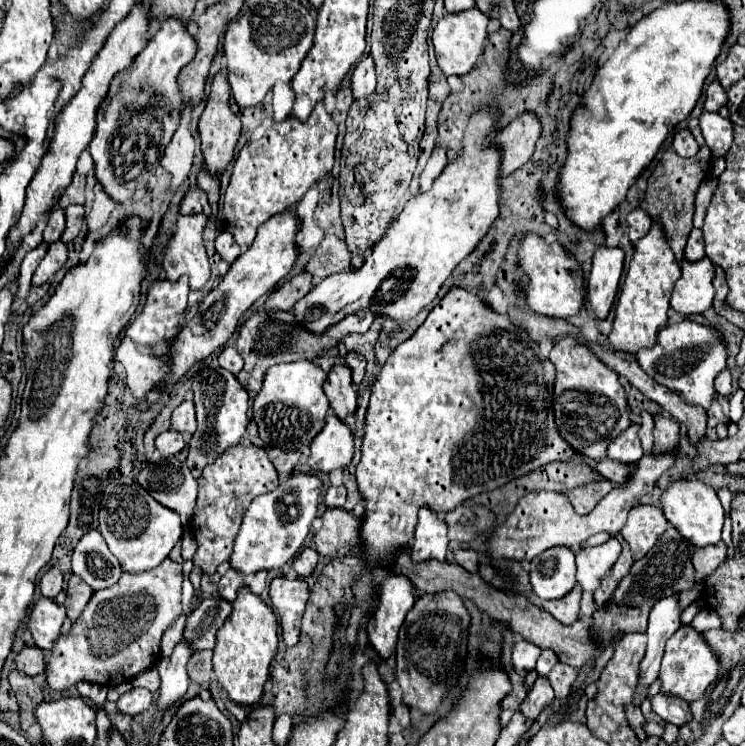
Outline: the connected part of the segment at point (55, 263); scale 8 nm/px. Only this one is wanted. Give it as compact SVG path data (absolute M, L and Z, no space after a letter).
M57 240L57 242L53 242L53 244L49 246L45 258L43 258L41 264L37 266L31 284L33 284L33 286L41 286L41 284L47 282L65 262L67 262L67 246L65 246L61 240Z

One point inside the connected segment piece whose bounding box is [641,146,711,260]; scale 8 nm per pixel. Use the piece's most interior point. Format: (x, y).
(670, 194)

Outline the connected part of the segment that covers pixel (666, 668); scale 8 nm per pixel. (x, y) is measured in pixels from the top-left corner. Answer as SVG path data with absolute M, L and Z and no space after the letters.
M681 626L669 640L665 646L665 654L663 654L663 662L661 662L661 692L665 694L675 694L681 696L685 702L693 702L697 698L703 696L705 688L717 678L717 670L719 670L719 660L713 654L713 650L705 644L703 636L691 628L691 626Z

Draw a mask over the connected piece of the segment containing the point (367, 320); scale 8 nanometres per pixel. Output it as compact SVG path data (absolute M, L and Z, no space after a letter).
M263 308L257 310L255 314L249 316L249 320L245 320L245 324L241 326L241 332L239 332L239 340L237 340L237 352L241 354L241 358L245 360L245 366L243 370L237 374L237 380L245 386L249 378L257 376L255 370L267 370L269 366L273 364L279 364L279 362L293 362L293 360L303 360L311 354L319 354L323 352L325 348L331 348L335 346L345 334L351 334L351 332L367 332L369 326L373 324L375 320L375 314L371 314L371 310L359 310L351 316L347 316L345 320L341 320L337 326L331 326L325 334L311 334L307 330L303 330L297 322L295 322L295 316L291 312L265 312Z

